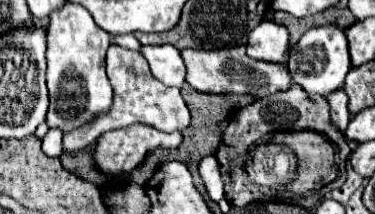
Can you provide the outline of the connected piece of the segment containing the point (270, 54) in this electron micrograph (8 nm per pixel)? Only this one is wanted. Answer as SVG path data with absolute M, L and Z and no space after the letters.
M265 19L251 31L247 55L253 55L253 59L285 63L287 53L289 53L289 33L283 25Z

